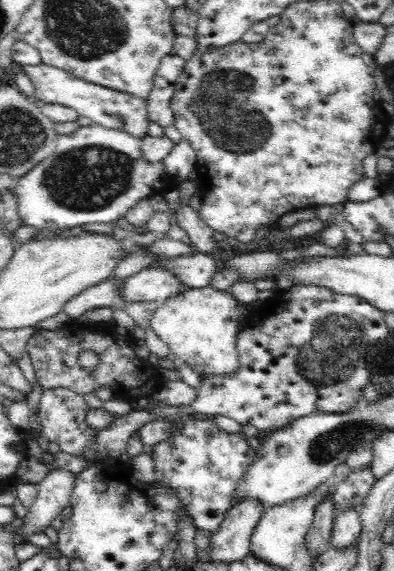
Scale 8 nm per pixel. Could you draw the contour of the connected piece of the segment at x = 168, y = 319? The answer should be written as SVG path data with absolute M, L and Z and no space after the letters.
M211 286L188 288L167 298L151 316L150 325L171 349L171 354L176 355L177 362L187 364L202 378L213 375L218 381L222 376L232 375L239 367L237 304L238 301L226 290L216 290Z

